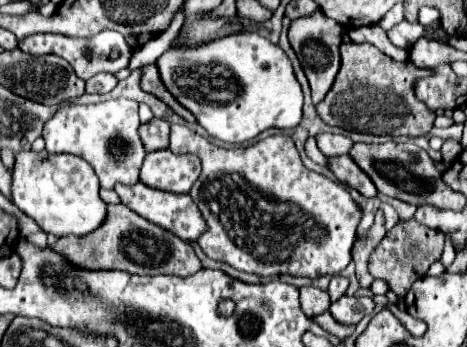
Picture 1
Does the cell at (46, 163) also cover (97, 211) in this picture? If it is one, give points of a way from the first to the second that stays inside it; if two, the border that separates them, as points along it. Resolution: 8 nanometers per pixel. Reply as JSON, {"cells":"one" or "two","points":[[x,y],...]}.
{"cells":"one","points":[[52,193],[70,209]]}

